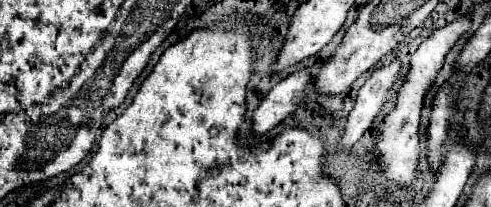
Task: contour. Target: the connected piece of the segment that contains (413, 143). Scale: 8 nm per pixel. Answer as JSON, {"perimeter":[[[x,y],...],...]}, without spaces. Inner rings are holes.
{"perimeter":[[[457,19],[451,25],[437,29],[413,53],[413,57],[411,57],[411,71],[407,75],[407,83],[403,85],[403,89],[399,93],[397,107],[385,117],[383,125],[379,127],[381,137],[377,141],[377,149],[379,149],[379,157],[381,157],[381,163],[383,163],[385,173],[387,173],[387,181],[397,183],[401,187],[407,187],[411,183],[413,173],[415,173],[415,165],[419,161],[419,135],[417,135],[417,127],[419,127],[419,111],[421,111],[421,105],[423,105],[423,95],[429,89],[429,85],[435,81],[435,75],[441,69],[445,55],[449,53],[453,43],[467,29],[469,29],[469,21],[467,19]]]}

